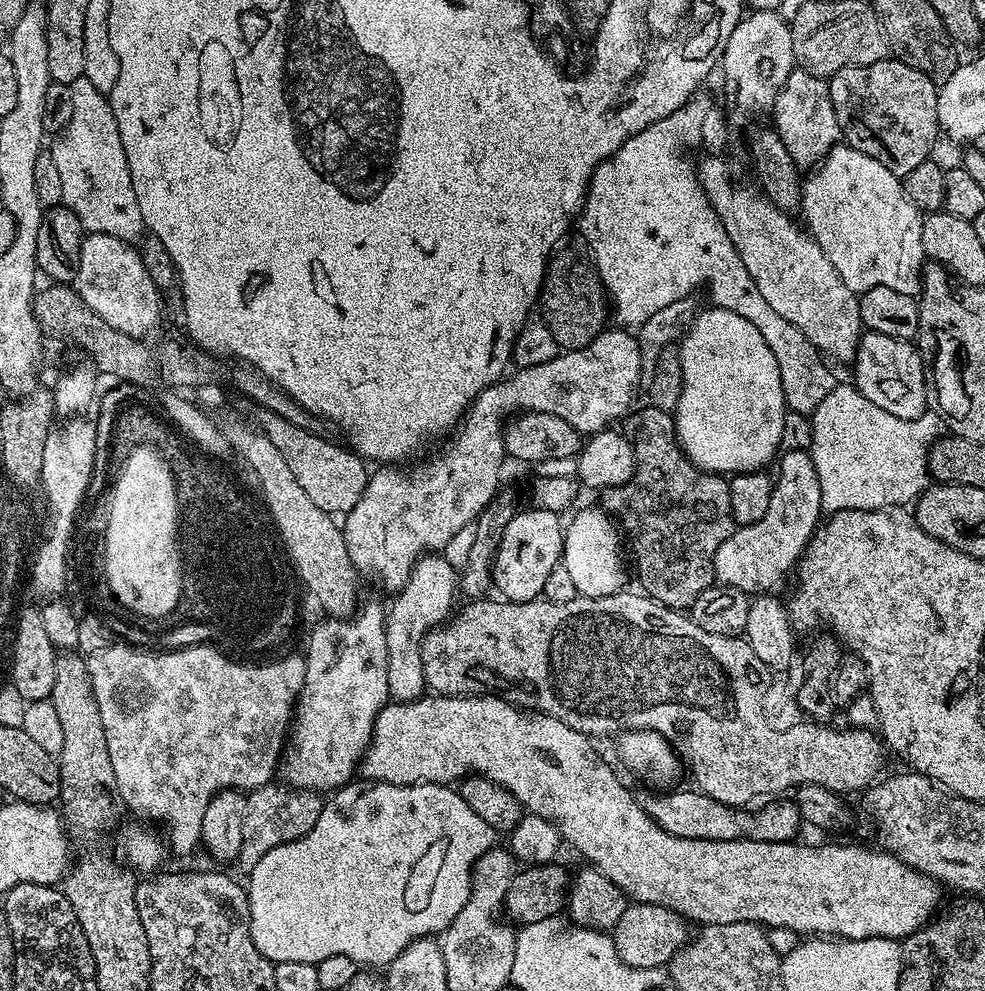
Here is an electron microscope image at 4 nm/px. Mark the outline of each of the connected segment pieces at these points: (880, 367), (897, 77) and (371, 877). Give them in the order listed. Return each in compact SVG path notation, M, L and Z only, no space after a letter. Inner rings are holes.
M865 331L856 351L854 367L856 369L853 370L851 379L862 398L870 398L874 406L882 406L886 414L894 414L907 420L916 420L919 416L925 415L926 360L921 349L913 341Z
M889 58L866 66L843 68L827 77L827 82L830 102L834 106L834 114L847 147L857 148L862 154L882 162L882 166L901 178L910 174L910 170L922 166L922 162L933 155L936 135L941 135L942 129L938 124L938 85L926 78L926 74L914 70L914 66L906 66L900 60Z
M349 782L342 788L335 789L325 799L322 814L318 814L318 822L314 822L314 830L310 830L302 838L294 842L286 842L282 846L274 846L254 866L252 872L247 873L246 887L250 902L250 934L254 938L254 946L273 964L282 962L310 962L319 964L322 958L330 958L330 954L346 954L346 958L355 960L357 965L381 964L387 966L398 954L413 947L423 936L435 937L443 934L458 918L458 910L466 906L472 893L472 869L476 860L483 852L488 851L497 843L498 834L466 802L462 802L459 791L447 784L377 784L369 783L369 788L363 788L357 782Z

